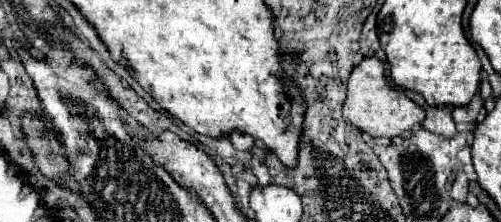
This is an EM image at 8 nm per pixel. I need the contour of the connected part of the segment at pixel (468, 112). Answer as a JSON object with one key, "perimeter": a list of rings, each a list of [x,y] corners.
{"perimeter":[[[474,94],[474,98],[466,106],[454,106],[452,108],[452,118],[456,122],[476,122],[482,106],[484,106],[482,96],[480,94]]]}

